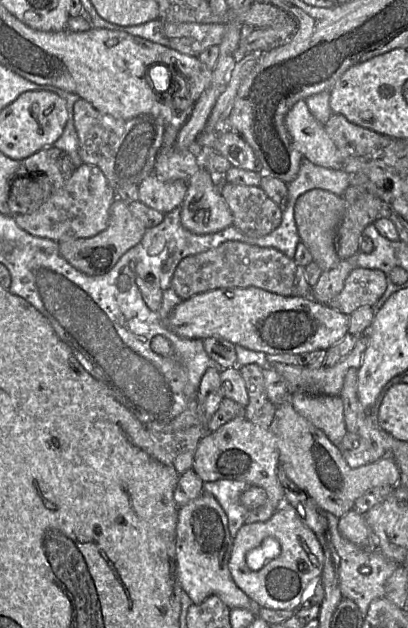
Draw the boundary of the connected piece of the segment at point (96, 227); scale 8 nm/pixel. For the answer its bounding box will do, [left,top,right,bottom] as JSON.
[16,163,116,242]

